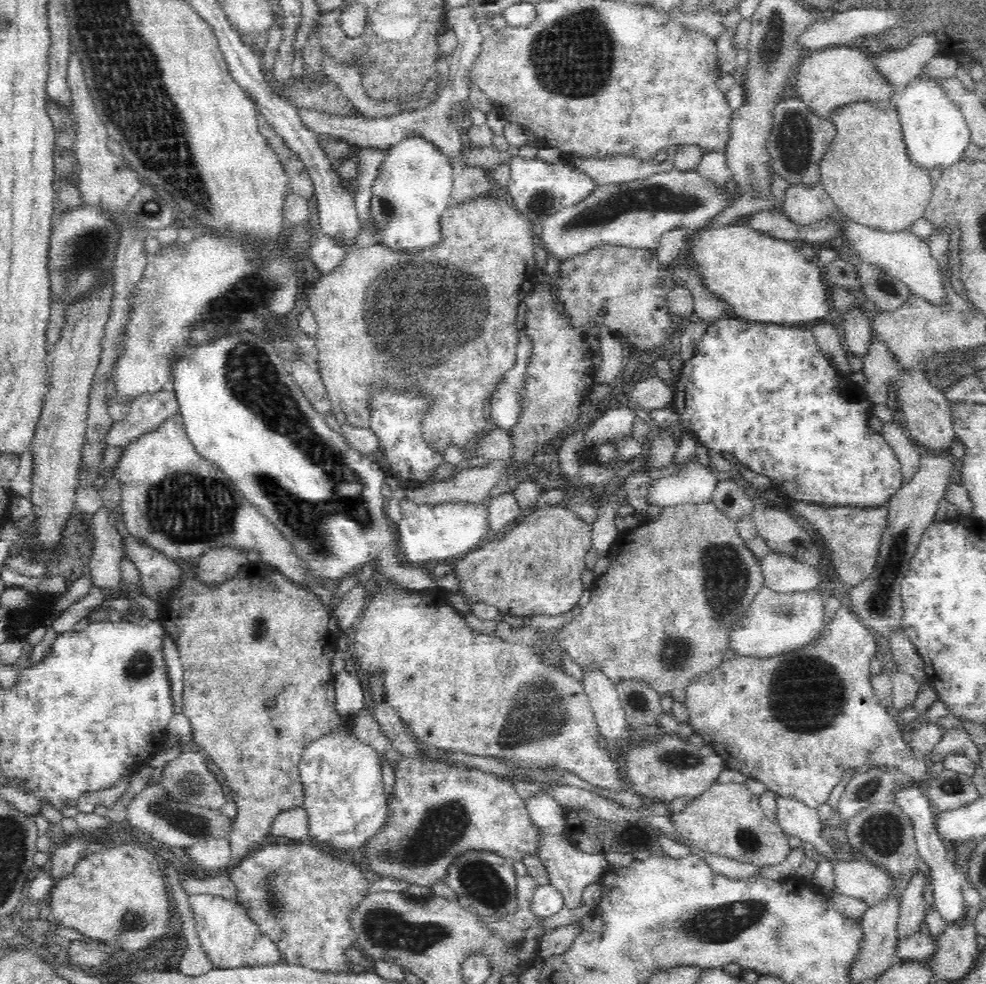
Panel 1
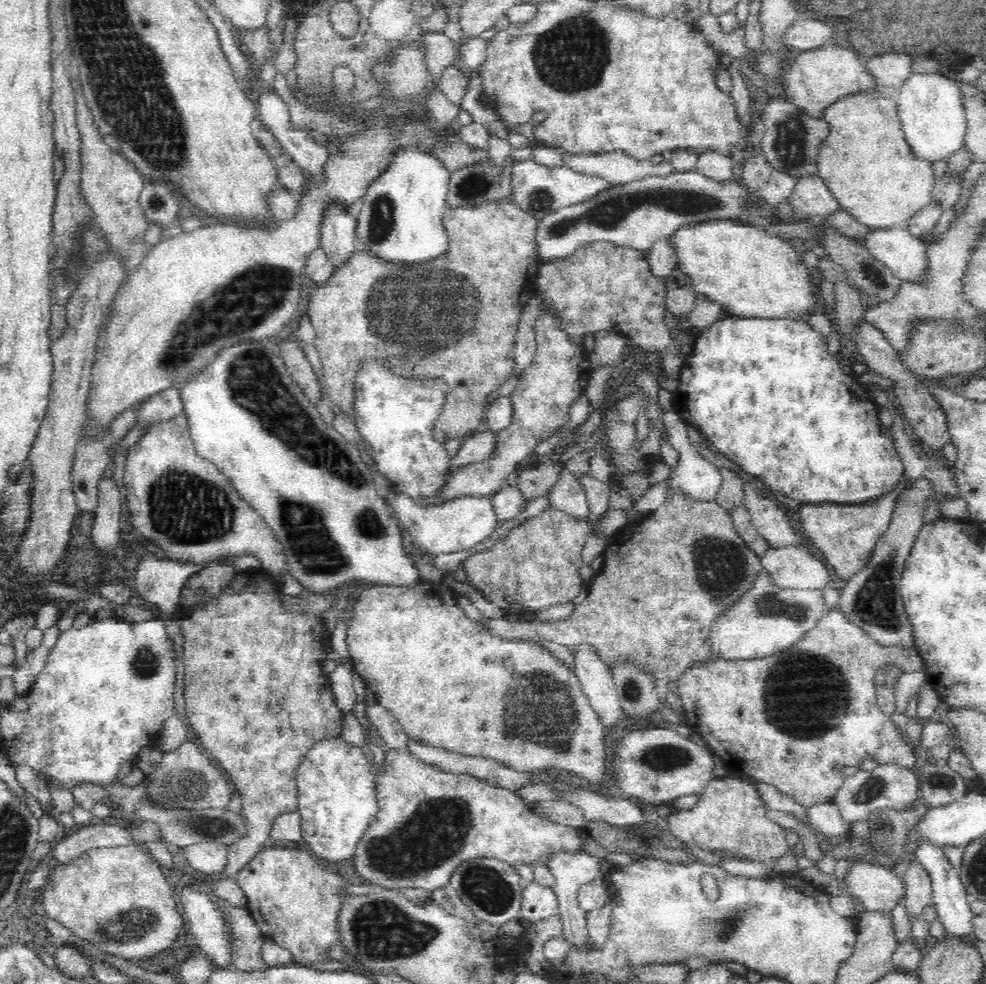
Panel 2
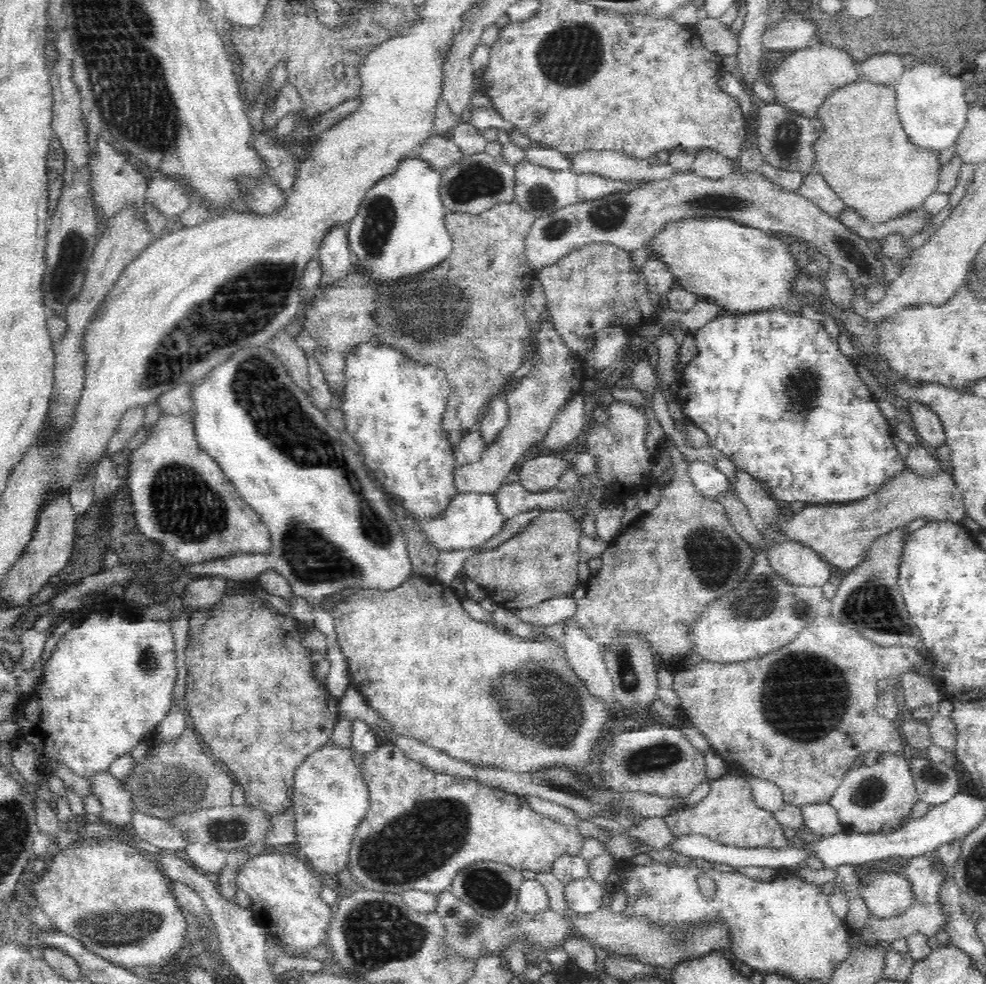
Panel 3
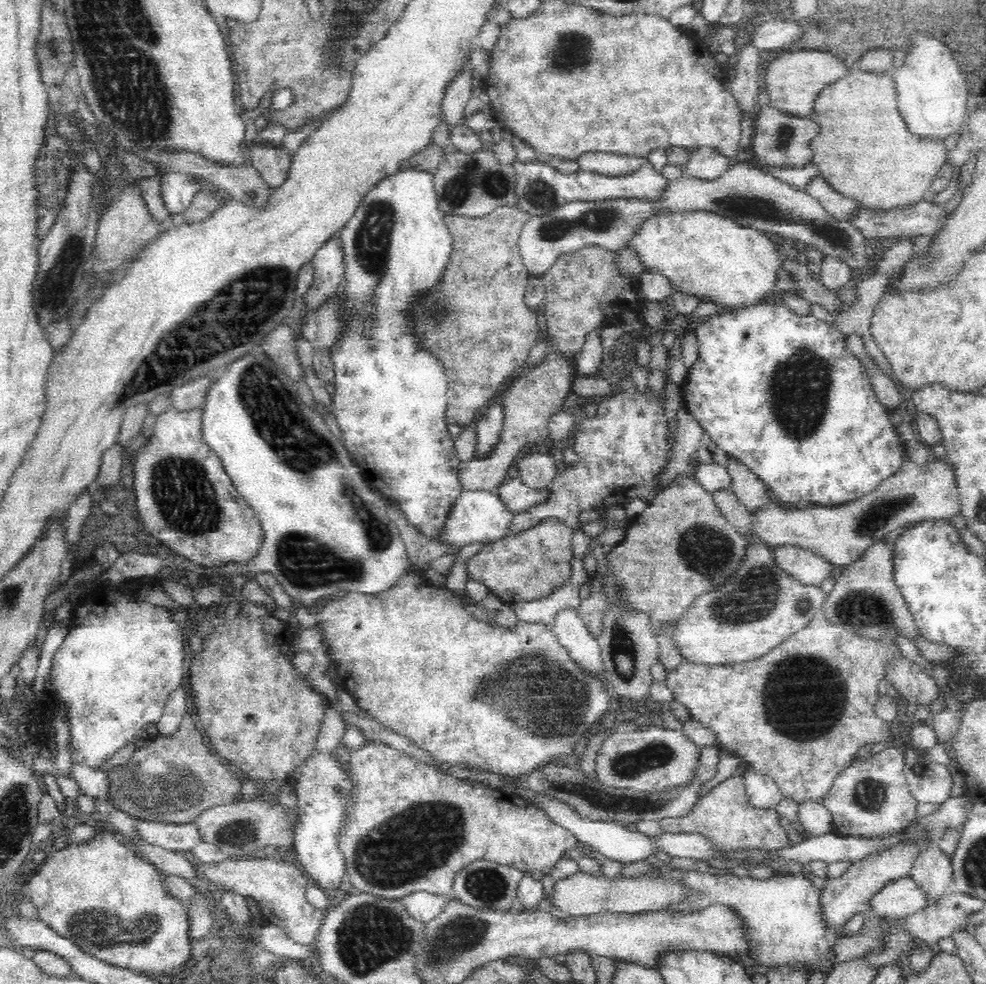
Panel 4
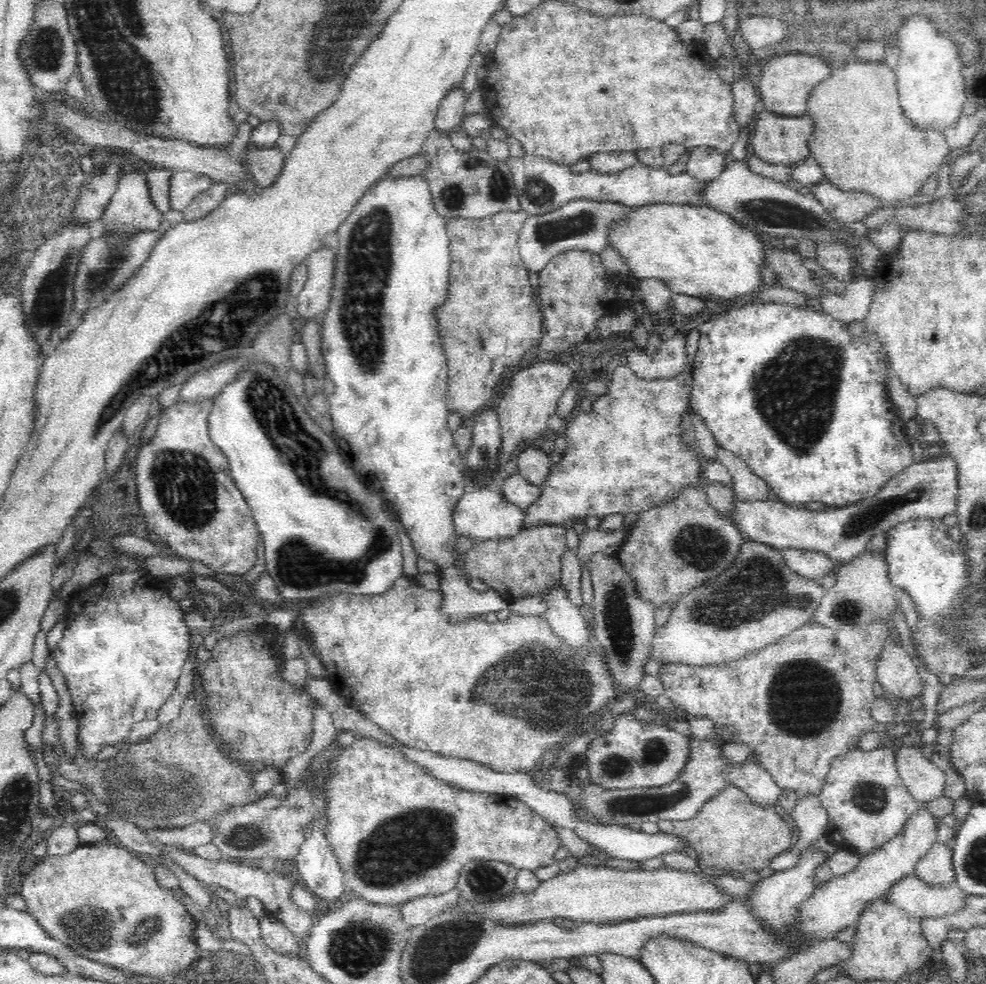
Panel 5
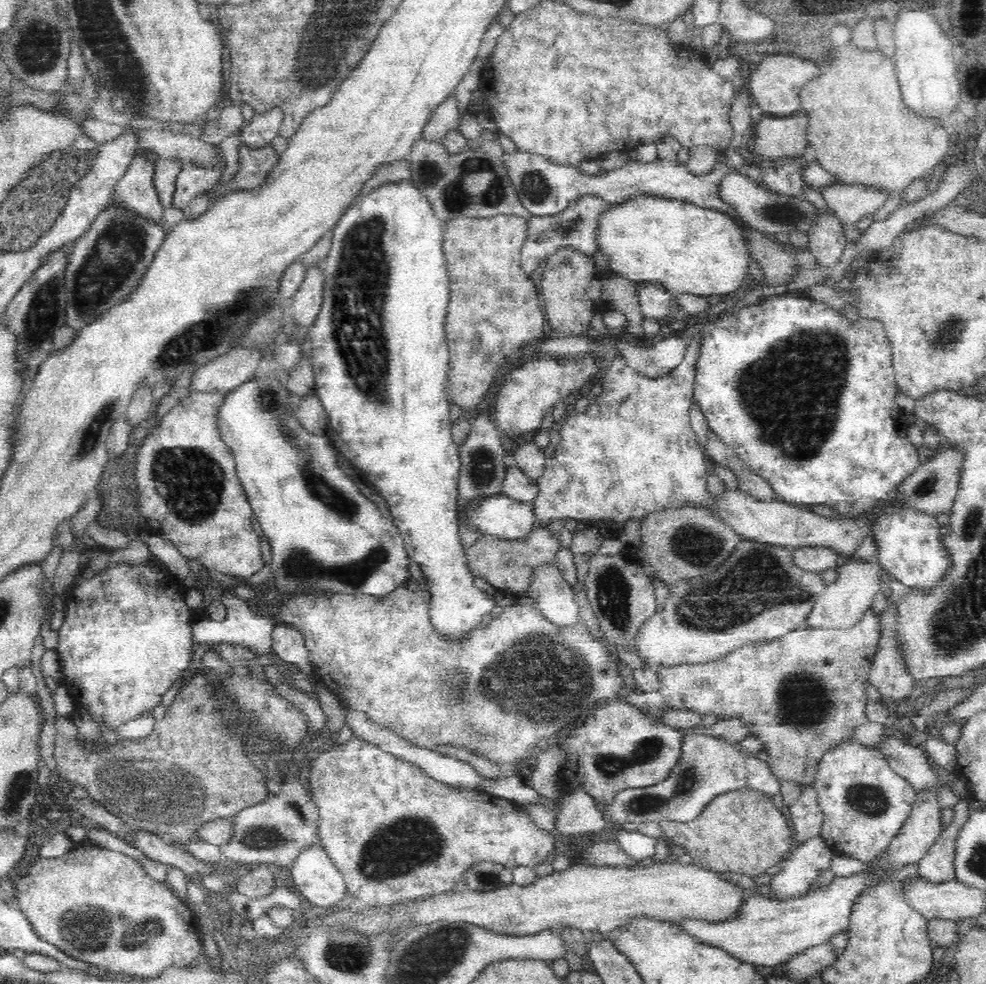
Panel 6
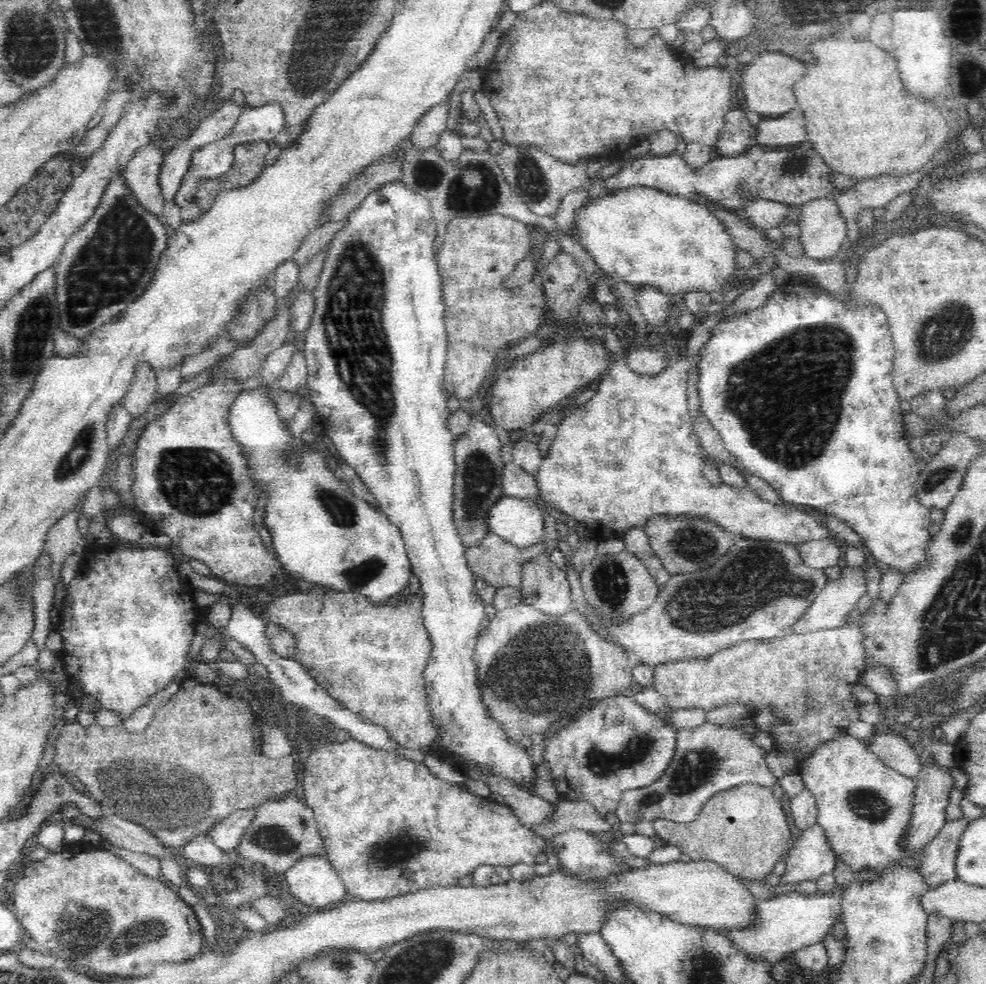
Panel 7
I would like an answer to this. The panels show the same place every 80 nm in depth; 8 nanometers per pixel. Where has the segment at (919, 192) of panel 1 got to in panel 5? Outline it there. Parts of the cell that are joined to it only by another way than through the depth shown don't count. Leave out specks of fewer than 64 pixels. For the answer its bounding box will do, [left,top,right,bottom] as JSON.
[805,60,950,207]

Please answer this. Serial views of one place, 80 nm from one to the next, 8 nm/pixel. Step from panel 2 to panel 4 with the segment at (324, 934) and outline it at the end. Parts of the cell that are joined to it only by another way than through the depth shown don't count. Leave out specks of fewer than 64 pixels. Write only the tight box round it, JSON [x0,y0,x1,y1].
[189,856,326,945]

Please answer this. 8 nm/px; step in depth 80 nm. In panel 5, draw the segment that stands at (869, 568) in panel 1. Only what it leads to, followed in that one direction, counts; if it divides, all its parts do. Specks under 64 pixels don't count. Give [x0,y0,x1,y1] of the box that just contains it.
[731,453,958,566]

